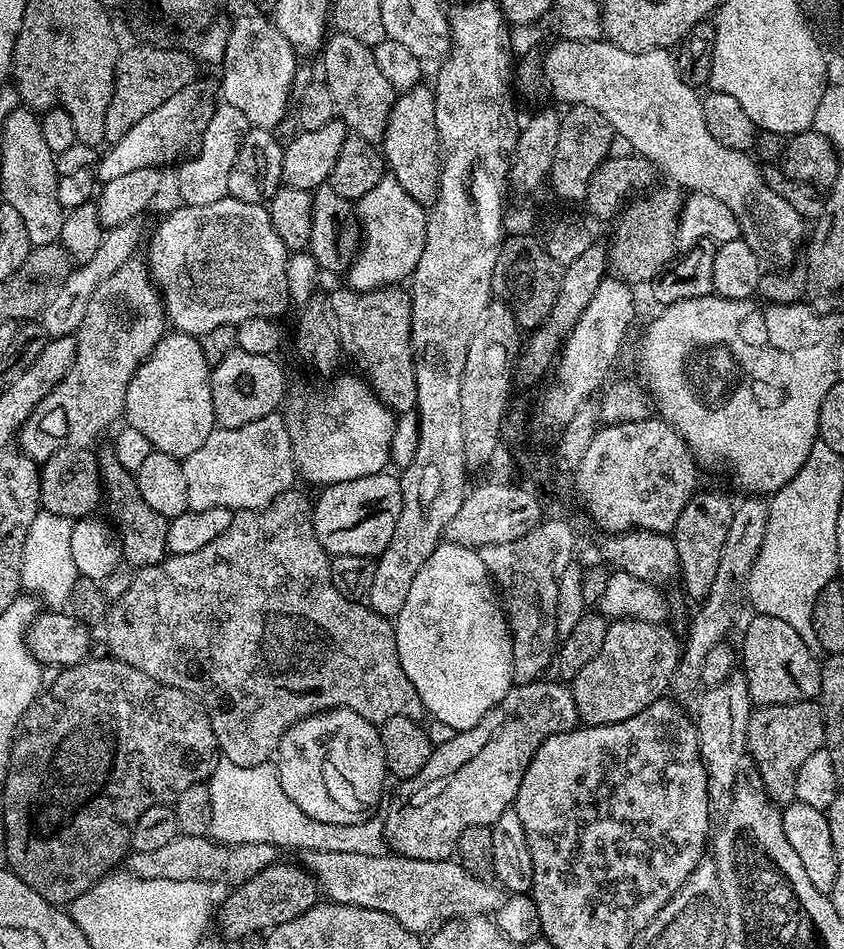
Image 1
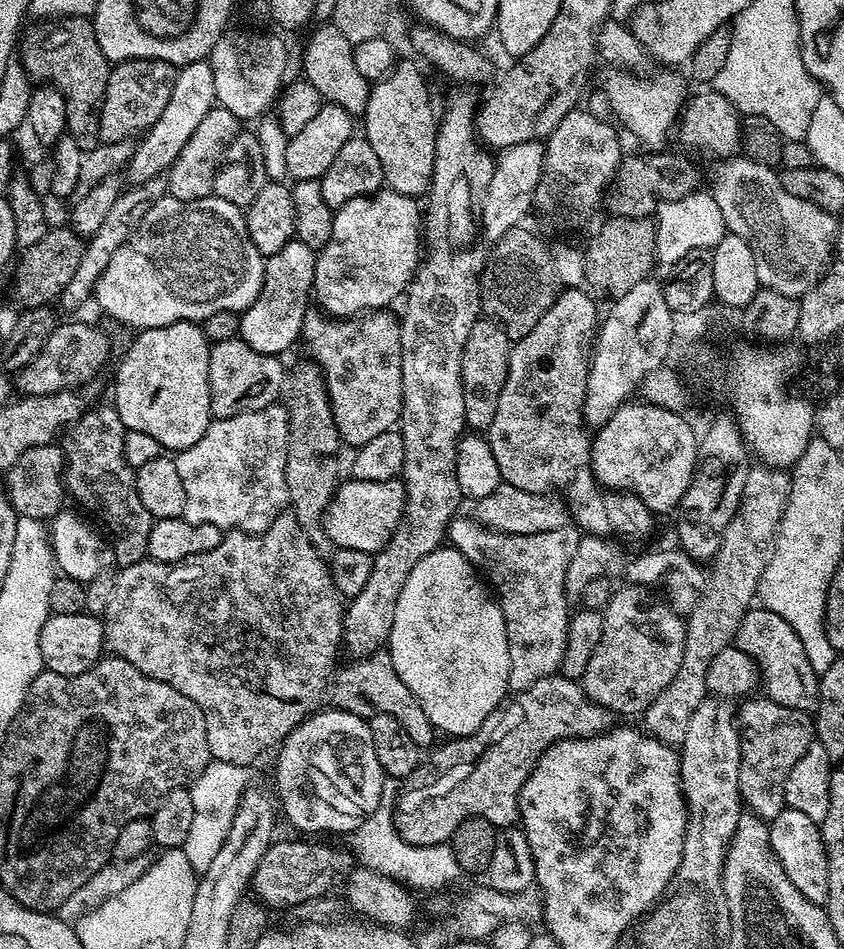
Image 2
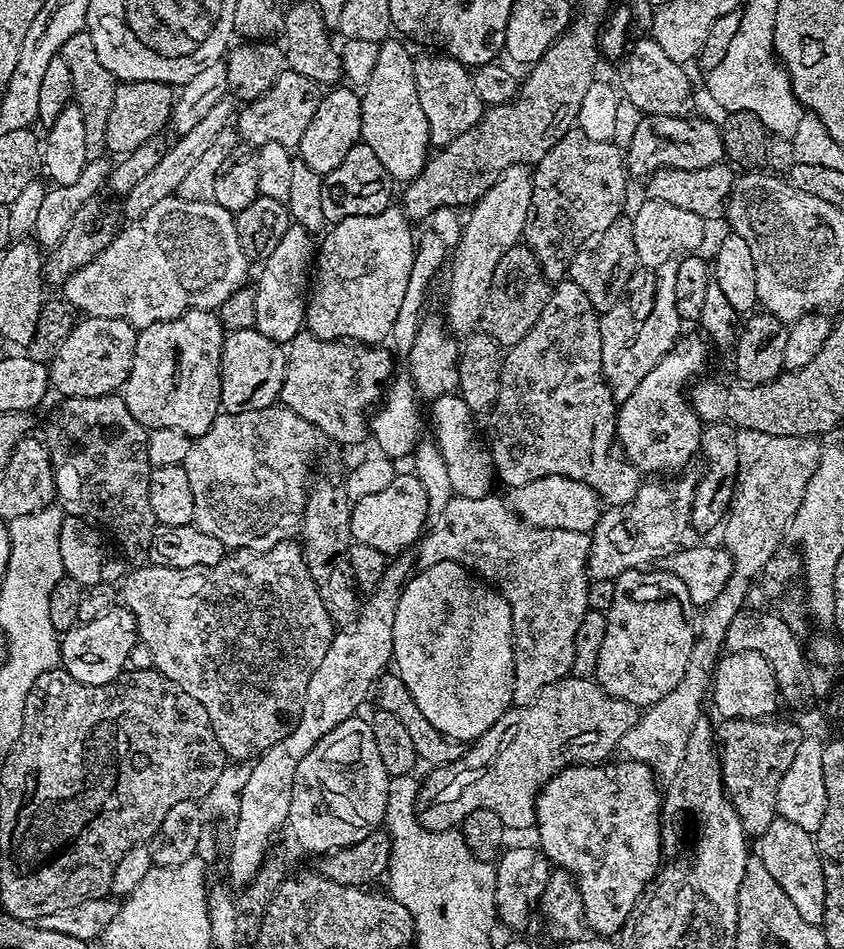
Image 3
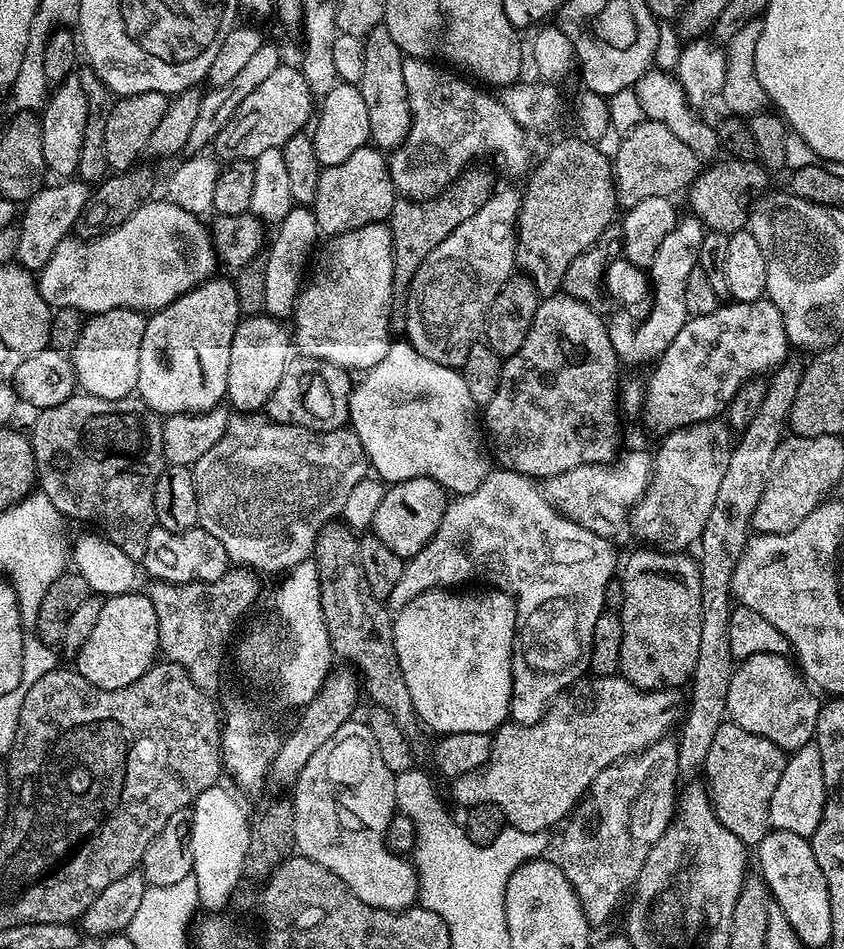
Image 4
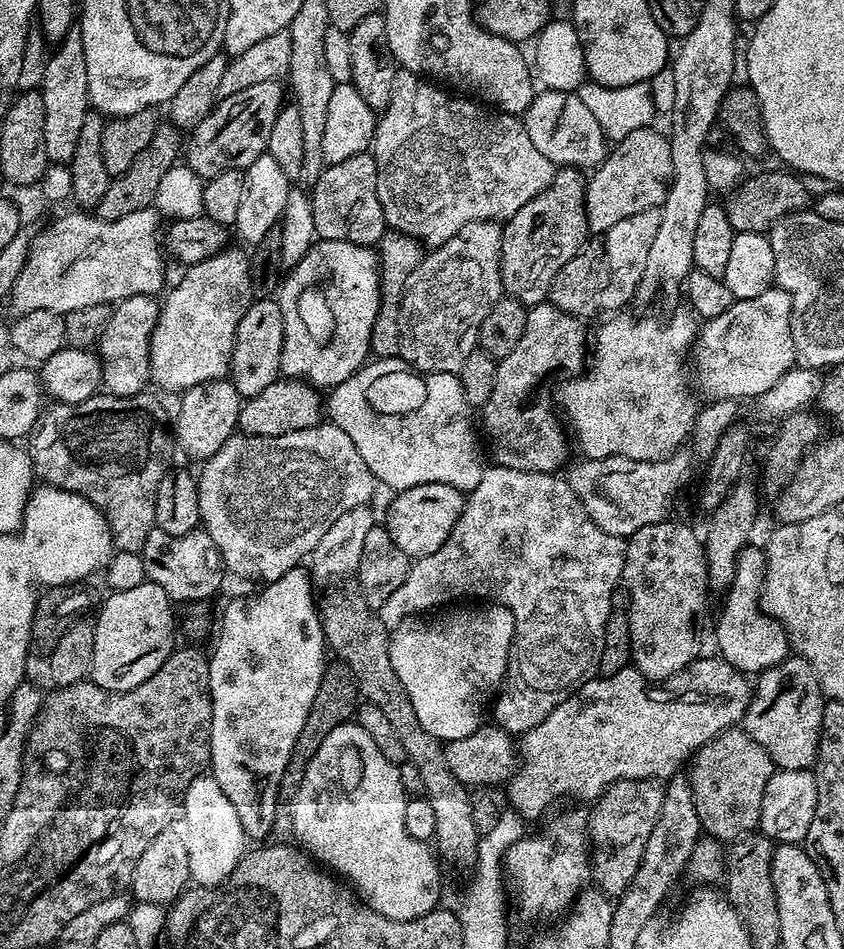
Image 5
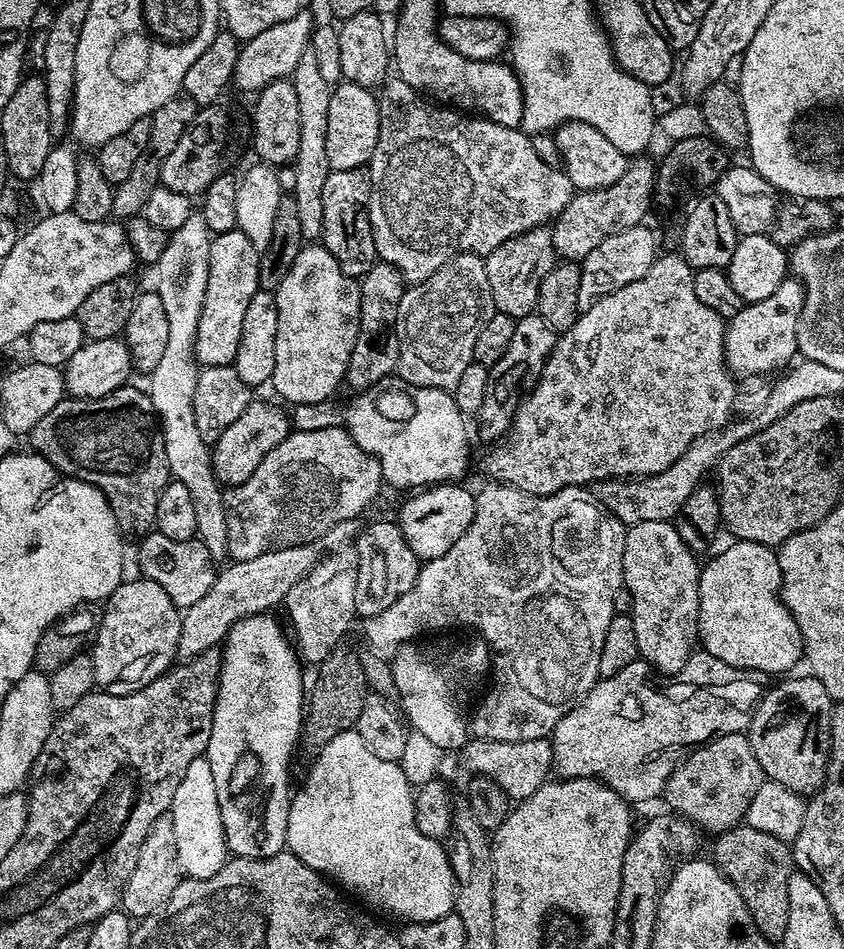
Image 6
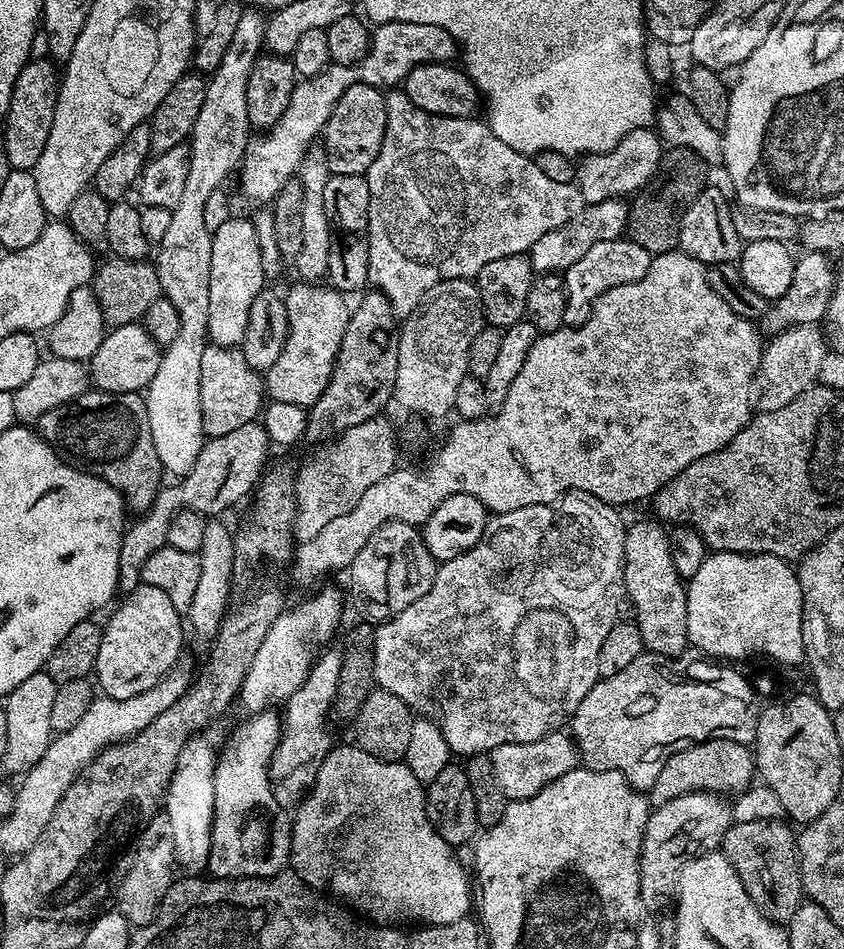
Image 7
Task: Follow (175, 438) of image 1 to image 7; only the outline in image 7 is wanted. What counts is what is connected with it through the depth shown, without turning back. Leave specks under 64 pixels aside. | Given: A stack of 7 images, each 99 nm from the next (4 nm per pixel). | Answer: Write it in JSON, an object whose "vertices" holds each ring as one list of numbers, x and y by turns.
{"vertices":[[239,214,228,217,218,230,212,233,210,250,210,322,208,339,223,348,239,348,246,334,246,322,250,318,250,302,266,286,262,270,262,253,258,236,251,219,243,220]]}

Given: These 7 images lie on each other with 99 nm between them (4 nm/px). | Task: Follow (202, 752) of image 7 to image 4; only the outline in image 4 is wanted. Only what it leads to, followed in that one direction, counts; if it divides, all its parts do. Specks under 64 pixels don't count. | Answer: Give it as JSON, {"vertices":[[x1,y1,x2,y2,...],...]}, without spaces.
{"vertices":[[221,785,202,792,190,808,192,876,198,886,200,908,219,913,231,903,243,879,251,823,237,800]]}

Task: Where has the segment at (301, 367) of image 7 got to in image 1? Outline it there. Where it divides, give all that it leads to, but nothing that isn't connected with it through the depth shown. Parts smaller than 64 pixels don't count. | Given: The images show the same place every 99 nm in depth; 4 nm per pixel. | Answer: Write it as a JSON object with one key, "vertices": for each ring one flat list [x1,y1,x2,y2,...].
{"vertices":[[386,174,378,182,378,186,374,186,374,190,370,190,370,194,366,194,358,201,356,215,359,216,362,225,362,239,360,250,353,258,346,273,347,287,353,292,372,292,375,288,387,288,407,281,411,277,412,271,418,266,418,258,422,258,422,250,426,242,428,214,425,205,414,202,414,198,410,198,410,194,406,194,403,186,393,176]]}

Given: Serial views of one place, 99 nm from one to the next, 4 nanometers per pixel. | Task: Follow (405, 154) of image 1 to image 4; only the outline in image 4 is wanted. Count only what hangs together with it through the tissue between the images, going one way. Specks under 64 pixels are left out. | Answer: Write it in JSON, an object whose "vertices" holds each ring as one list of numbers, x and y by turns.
{"vertices":[[384,23,374,26,374,30,370,30,367,36,363,37,363,42,365,58,358,87,370,114,370,140,381,150,391,150,406,138,412,121,406,81,402,78,402,66,406,57,398,42,390,38,390,30,386,30]]}

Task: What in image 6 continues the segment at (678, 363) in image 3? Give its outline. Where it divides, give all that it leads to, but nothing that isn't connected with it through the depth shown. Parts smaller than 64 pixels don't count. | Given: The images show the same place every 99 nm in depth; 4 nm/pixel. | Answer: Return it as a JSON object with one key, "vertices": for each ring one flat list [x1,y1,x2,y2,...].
{"vertices":[[789,278,774,290,774,294,770,294,770,298,747,305,734,314,727,321,724,333,724,359,731,372,740,378,768,376,791,365,798,352,796,339,803,306,804,285,795,278]]}

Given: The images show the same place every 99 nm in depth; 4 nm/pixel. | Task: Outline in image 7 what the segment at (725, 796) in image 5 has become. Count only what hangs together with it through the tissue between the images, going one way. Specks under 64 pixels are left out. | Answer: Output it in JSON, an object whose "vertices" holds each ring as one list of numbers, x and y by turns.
{"vertices":[[727,738,692,742,665,759,658,778,654,778,650,800,653,805,659,806,687,792,739,794,753,783,756,775,756,757,749,745]]}

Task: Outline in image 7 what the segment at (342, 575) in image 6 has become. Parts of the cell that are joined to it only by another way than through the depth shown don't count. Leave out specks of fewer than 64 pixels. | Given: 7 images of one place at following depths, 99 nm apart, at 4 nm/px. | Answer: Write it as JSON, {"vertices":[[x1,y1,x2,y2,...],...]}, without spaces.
{"vertices":[[324,588,293,608,292,605,285,607,278,618,274,618,274,626,270,626,266,642,258,646,258,654,254,654,254,662,250,662,250,670,238,693,238,704,252,708,248,710,260,710,271,705,268,704,271,700,287,701,308,677,318,649,327,645,331,641,328,639,335,634,344,616,344,600,346,604,345,593,343,596,336,588]]}

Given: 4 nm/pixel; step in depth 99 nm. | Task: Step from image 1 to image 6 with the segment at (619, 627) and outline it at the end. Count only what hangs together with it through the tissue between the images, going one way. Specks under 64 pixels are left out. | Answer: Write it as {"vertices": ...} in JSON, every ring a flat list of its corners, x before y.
{"vertices":[[659,520,658,522,638,522,628,528,626,534,626,546,622,554,622,562,624,563,624,587,630,590,630,594,634,598,634,610,631,617,634,622,634,634,638,638,638,650,640,651,639,659,645,660,657,673,663,674,665,677,675,677,676,673,682,670,687,660,691,658,694,649,698,644,698,586,700,585,701,561,696,561,697,553,689,548,679,532,675,523,671,520]]}

